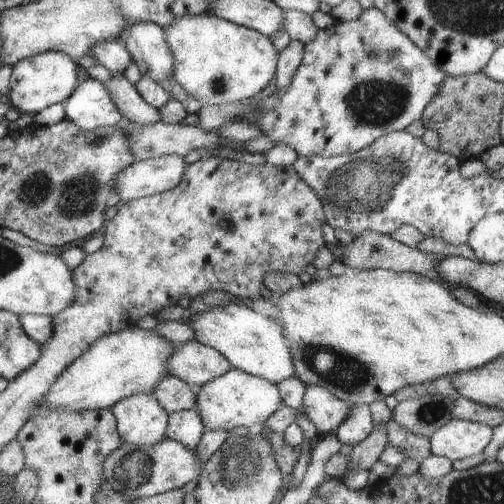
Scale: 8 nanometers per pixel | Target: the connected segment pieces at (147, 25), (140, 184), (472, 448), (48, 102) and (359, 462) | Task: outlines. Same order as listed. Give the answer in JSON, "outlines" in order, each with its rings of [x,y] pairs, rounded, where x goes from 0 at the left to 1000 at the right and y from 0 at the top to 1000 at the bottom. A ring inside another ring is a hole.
{"outlines":[[[[270,44],[242,63],[238,79],[254,89],[254,103],[284,153],[312,165],[337,157],[347,137],[347,115],[323,54],[306,44]]],[[[351,306],[302,312],[262,321],[234,345],[226,383],[254,399],[341,377],[365,351],[373,323]]],[[[901,829],[853,865],[855,901],[895,915],[952,901],[976,875],[980,857],[966,841]]],[[[99,101],[38,123],[26,135],[14,196],[40,224],[71,230],[111,204],[133,200],[161,169],[163,133],[139,107]]],[[[768,839],[742,843],[734,865],[708,881],[690,903],[688,937],[710,933],[710,929],[734,933],[768,885],[772,885]]]]}

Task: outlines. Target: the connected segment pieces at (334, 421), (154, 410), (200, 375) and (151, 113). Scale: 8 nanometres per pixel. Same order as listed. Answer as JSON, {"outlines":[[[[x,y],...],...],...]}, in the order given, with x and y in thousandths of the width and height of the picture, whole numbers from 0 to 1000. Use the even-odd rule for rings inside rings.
{"outlines":[[[[611,764],[599,794],[603,821],[637,857],[637,865],[659,861],[694,821],[694,804],[651,778],[645,770]]],[[[274,780],[254,786],[224,806],[238,861],[250,879],[308,883],[331,861],[339,823],[302,782]]],[[[397,679],[357,681],[329,718],[333,744],[365,754],[369,762],[409,762],[460,732],[460,720],[435,694]]],[[[238,143],[224,149],[222,157],[210,163],[210,171],[218,175],[252,242],[262,242],[270,250],[290,250],[290,246],[319,240],[313,216],[286,202],[276,179],[254,159],[248,145]]]]}

